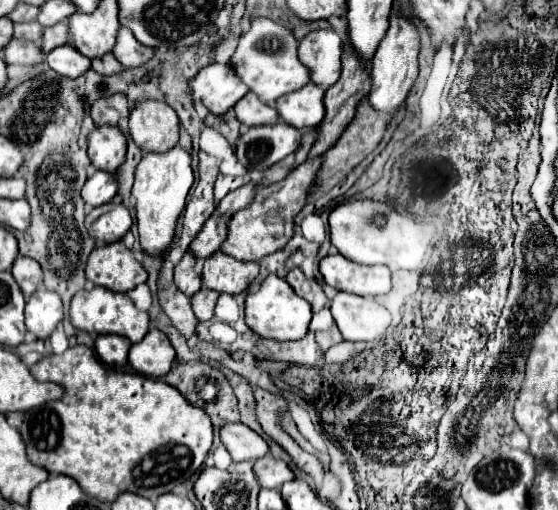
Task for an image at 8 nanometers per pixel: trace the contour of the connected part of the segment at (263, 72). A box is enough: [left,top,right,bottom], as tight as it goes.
[232,18,310,104]

